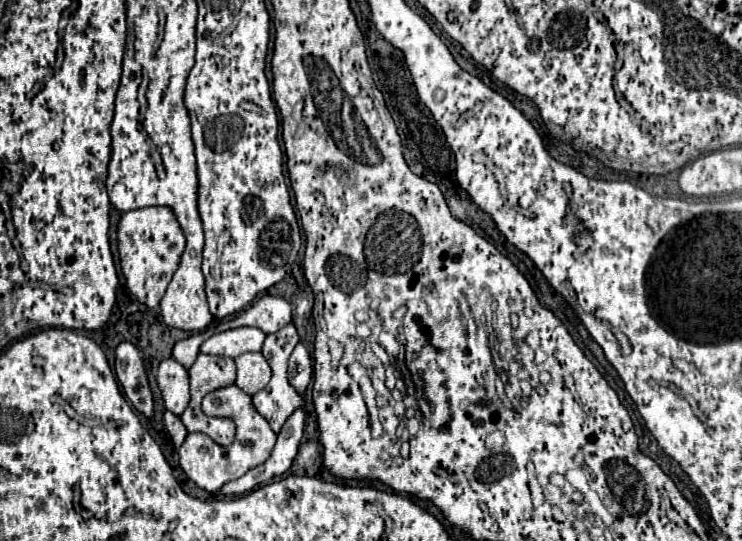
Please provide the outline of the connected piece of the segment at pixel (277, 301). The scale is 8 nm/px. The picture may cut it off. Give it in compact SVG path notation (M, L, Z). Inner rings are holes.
M263 296L249 310L245 308L239 316L217 320L217 328L239 328L239 326L255 326L265 334L277 332L279 328L291 322L291 304L279 296Z

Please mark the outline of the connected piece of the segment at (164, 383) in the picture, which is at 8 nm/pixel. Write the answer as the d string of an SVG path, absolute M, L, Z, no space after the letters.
M159 366L159 388L165 408L177 416L189 404L189 374L185 368L163 368Z

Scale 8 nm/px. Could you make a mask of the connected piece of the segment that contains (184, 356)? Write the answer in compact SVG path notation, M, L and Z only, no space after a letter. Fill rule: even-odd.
M211 324L207 330L199 332L199 334L193 334L193 336L189 336L189 338L185 338L185 340L179 340L179 342L175 344L175 348L173 348L173 358L186 369L189 369L194 364L197 354L199 354L199 346L201 346L207 338L211 338L213 334L217 334L217 332L219 332L219 330L213 330L213 324Z

